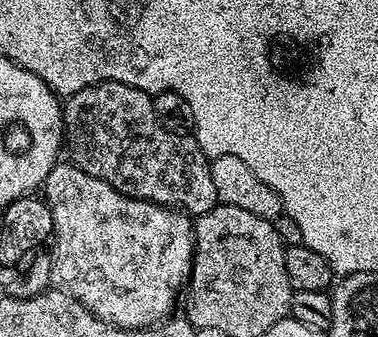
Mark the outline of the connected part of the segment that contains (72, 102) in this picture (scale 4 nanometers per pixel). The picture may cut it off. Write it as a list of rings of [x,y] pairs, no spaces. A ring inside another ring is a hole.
[[[103,80],[66,96],[63,103],[63,128],[70,162],[127,196],[172,206],[195,217],[204,215],[218,203],[210,158],[201,149],[194,134],[162,125],[155,111],[153,97],[135,86]]]

